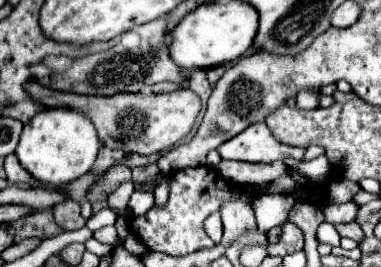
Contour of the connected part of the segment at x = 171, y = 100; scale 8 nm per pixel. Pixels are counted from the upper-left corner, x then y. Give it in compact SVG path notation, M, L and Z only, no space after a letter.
M28 80L24 84L24 90L32 100L48 108L62 106L62 108L74 108L84 112L96 126L100 142L112 150L122 150L126 154L150 156L174 146L180 138L184 138L192 130L194 120L200 112L200 98L188 88L180 88L168 94L136 92L136 94L114 94L112 98L96 98L96 96L84 96L84 94L78 96L78 94L48 90L46 86L40 86L40 82Z

